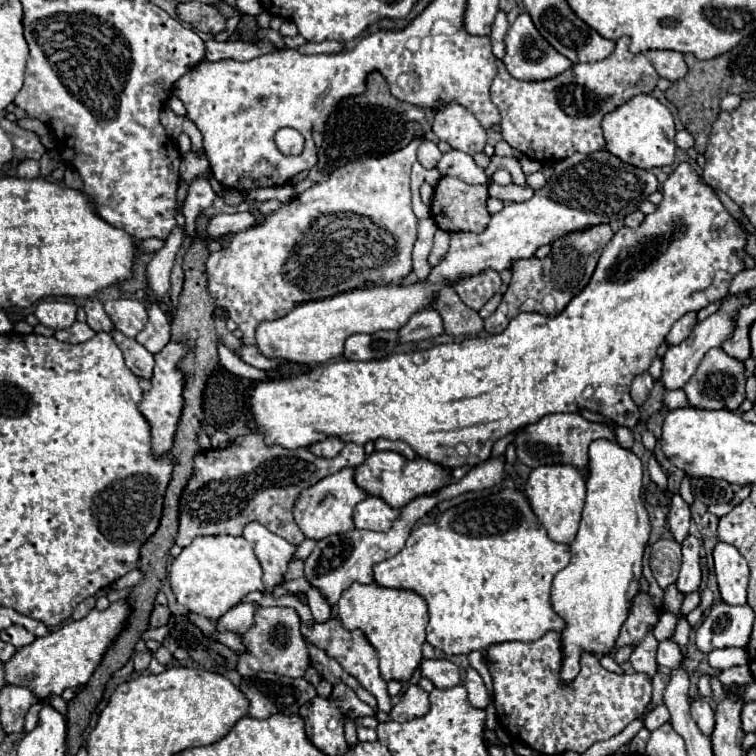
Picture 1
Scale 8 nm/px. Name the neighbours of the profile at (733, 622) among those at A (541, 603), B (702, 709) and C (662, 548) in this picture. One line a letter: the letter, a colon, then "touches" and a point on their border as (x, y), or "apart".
A: apart
B: apart
C: apart

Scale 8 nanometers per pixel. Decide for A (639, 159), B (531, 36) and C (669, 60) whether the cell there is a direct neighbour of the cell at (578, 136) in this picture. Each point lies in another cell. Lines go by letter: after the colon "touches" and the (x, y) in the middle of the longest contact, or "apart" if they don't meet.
A: touches (615, 109)
B: touches (532, 81)
C: touches (652, 64)

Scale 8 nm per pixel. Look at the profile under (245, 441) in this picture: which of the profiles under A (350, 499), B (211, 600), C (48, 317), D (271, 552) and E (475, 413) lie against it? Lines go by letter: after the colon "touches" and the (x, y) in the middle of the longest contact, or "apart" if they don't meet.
A: touches (306, 489)
B: touches (211, 535)
C: apart
D: touches (269, 530)
E: touches (278, 444)

